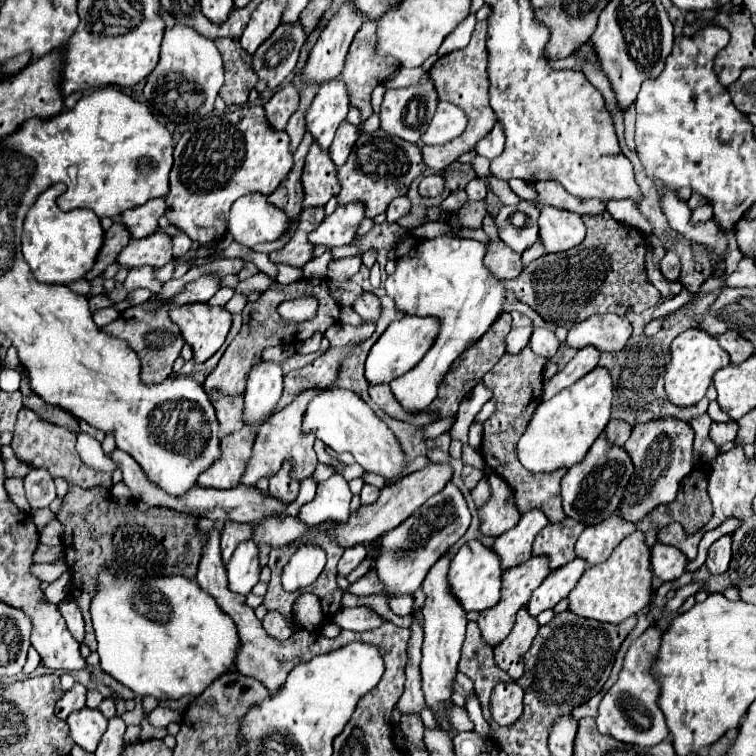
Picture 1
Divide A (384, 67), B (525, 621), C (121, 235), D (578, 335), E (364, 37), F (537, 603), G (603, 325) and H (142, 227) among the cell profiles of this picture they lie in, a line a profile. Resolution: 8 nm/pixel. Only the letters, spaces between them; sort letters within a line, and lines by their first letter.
A E
B
C
D G
F
H

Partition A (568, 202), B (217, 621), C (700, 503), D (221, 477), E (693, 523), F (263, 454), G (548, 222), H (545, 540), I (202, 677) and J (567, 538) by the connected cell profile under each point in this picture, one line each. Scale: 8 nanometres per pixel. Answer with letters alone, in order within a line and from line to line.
A
B I
C E
D
F
G
H J

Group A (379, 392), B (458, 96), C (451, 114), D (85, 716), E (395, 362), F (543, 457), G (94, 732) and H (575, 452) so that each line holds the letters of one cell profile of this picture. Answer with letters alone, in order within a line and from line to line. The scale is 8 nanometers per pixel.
A
B
C
D G
E
F H

